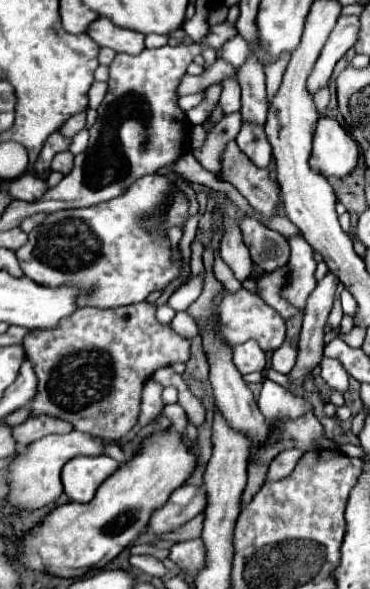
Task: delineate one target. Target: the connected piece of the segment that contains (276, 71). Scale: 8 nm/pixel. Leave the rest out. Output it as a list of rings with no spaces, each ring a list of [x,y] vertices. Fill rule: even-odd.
[[[286,56],[286,58],[280,58],[278,62],[274,62],[274,64],[270,66],[270,70],[264,70],[264,72],[266,72],[266,94],[268,94],[268,104],[270,104],[270,100],[274,98],[276,90],[280,88],[282,74],[284,74],[284,70],[286,70],[288,58],[290,58],[290,56]]]

